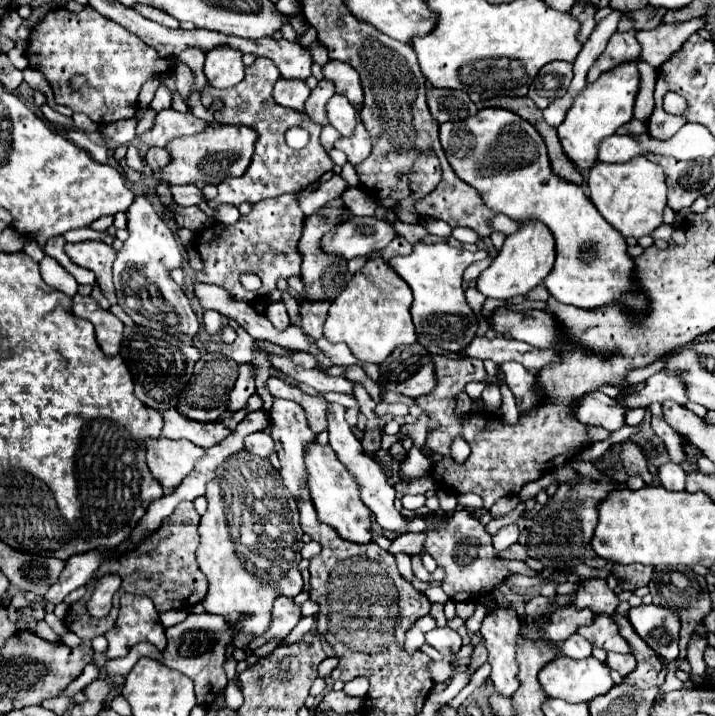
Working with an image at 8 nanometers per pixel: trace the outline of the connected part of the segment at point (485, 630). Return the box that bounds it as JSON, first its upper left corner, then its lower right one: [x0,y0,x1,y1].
[481,608,519,698]

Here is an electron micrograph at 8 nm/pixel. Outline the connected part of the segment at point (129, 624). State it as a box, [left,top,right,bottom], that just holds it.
[105,594,165,658]

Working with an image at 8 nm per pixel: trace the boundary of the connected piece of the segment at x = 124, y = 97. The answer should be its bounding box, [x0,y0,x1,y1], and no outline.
[27,6,169,124]

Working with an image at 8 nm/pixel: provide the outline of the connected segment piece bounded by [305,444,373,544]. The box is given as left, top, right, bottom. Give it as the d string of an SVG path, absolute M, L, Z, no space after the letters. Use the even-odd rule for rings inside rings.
M311 444L307 446L305 466L309 474L309 490L319 516L319 522L325 522L335 528L335 532L349 542L369 544L371 542L371 512L359 498L359 484L351 478L351 472L335 458L335 452L329 446Z

